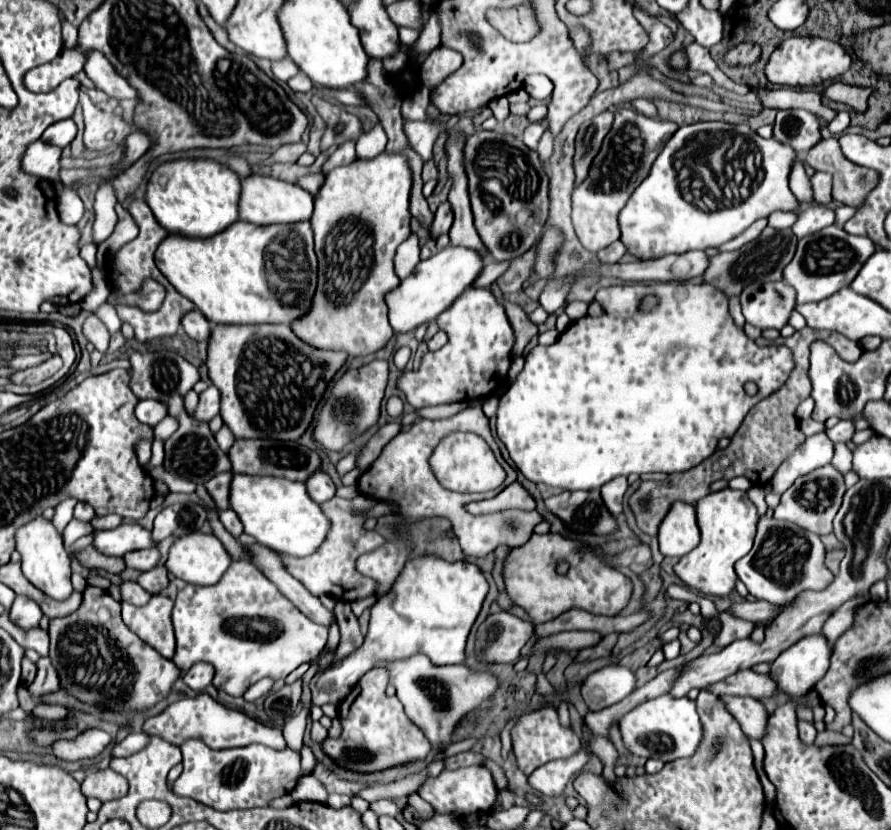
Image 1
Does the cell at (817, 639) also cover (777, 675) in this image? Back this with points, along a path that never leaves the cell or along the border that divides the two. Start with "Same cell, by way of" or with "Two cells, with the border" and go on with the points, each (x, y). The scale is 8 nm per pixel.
Same cell, by way of (799, 661), (776, 669)

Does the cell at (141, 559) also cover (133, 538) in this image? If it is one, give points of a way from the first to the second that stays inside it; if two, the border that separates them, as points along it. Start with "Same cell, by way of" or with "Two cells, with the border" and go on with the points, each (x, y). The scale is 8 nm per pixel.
Two cells, with the border (122, 557), (127, 552), (132, 552), (133, 550), (142, 550), (156, 547)

